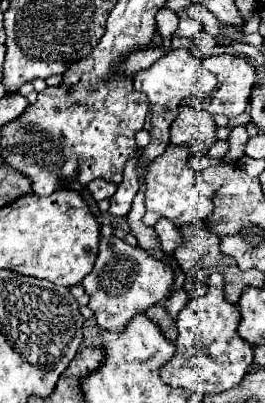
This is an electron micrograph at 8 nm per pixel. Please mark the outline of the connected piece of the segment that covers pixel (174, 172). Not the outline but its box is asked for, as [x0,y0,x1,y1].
[143,145,215,227]

